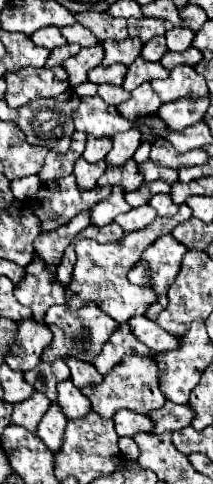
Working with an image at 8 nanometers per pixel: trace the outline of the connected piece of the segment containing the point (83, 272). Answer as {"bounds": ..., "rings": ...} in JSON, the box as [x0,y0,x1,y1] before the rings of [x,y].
{"bounds":[67,204,191,322],"rings":[[[185,204],[179,206],[179,212],[175,216],[169,218],[155,218],[149,226],[145,226],[143,230],[135,230],[135,232],[127,232],[119,242],[111,242],[111,244],[99,244],[95,240],[79,240],[75,244],[75,252],[77,252],[77,262],[73,268],[73,278],[71,284],[67,286],[67,298],[69,298],[69,308],[71,310],[79,310],[79,306],[87,304],[87,302],[95,302],[107,316],[111,316],[115,322],[127,322],[133,316],[141,316],[147,312],[147,308],[151,304],[157,302],[155,292],[149,286],[135,286],[127,280],[127,274],[133,266],[137,266],[137,262],[141,260],[143,250],[155,242],[159,236],[171,234],[171,230],[177,224],[183,224],[191,218],[191,208],[187,208]]]}

